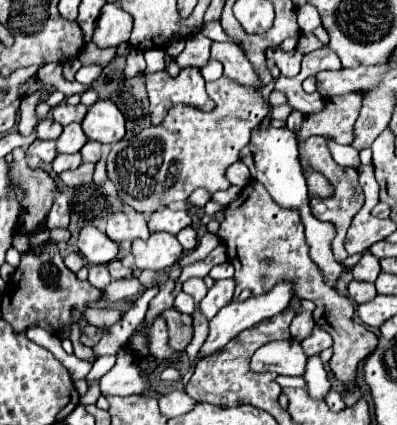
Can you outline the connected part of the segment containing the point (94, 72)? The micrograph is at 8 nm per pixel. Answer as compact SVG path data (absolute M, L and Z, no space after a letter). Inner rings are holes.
M83 66L83 68L79 68L79 72L75 74L75 80L77 82L83 82L83 84L87 84L87 86L91 86L93 84L93 80L101 74L101 66Z

